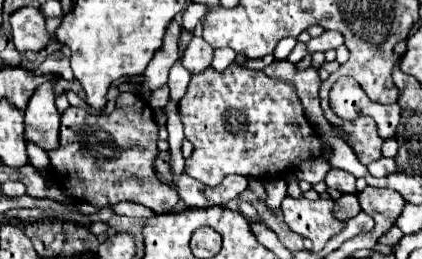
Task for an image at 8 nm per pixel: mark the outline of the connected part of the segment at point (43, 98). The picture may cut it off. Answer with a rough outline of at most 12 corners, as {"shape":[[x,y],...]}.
{"shape":[[41,84],[25,108],[25,138],[43,150],[59,144],[53,86]]}

